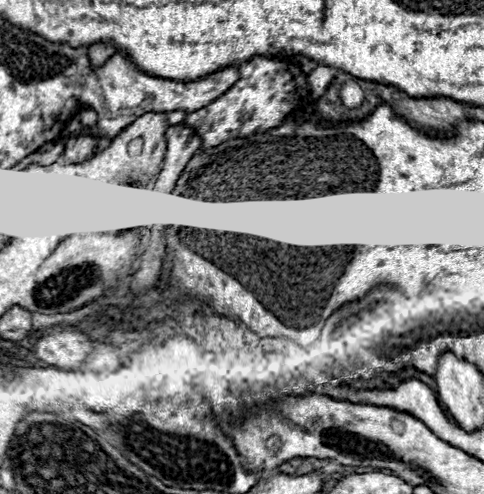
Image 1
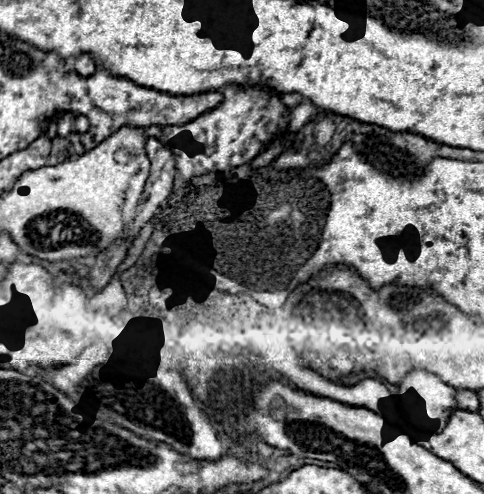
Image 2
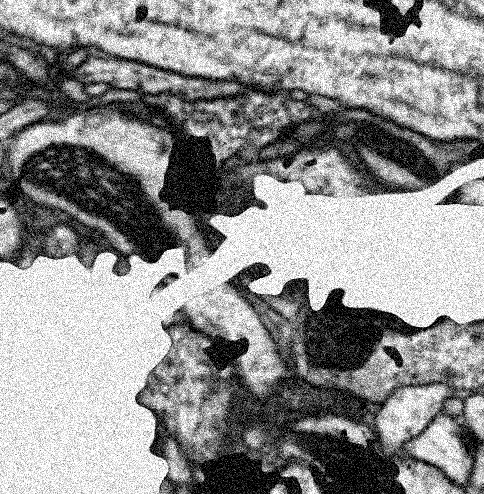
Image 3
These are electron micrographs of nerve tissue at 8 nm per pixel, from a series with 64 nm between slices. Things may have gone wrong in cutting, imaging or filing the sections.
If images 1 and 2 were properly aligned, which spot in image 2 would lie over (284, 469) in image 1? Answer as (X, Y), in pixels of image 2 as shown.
(241, 450)

